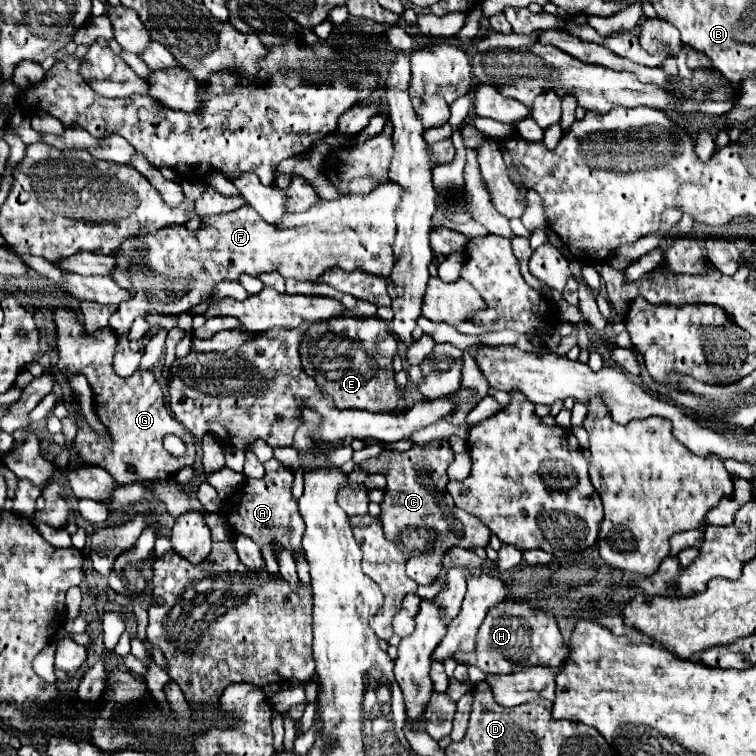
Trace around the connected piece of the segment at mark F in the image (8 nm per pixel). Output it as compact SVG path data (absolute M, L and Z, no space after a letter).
M386 182L368 195L346 194L332 202L320 200L316 206L312 206L306 212L286 214L284 220L278 224L268 224L266 220L260 218L260 214L256 214L256 210L252 210L252 206L246 204L234 212L208 218L208 248L220 260L220 270L228 280L238 280L242 272L256 276L260 272L272 272L272 270L278 270L284 278L316 280L324 270L334 266L340 266L342 270L348 270L348 272L364 270L376 276L390 276L394 267L392 247L396 236L394 212L402 194L404 190L400 190L396 182Z

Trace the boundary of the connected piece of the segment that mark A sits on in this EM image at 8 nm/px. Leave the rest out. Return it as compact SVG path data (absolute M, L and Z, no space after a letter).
M280 466L274 472L266 472L266 476L260 480L248 480L248 484L244 486L244 496L238 498L236 508L230 516L232 528L250 536L256 544L270 544L276 550L286 548L292 554L302 552L300 532L304 532L304 520L298 512L298 504L296 504L292 492L290 492L292 480L294 480L292 470L288 470L284 466Z

